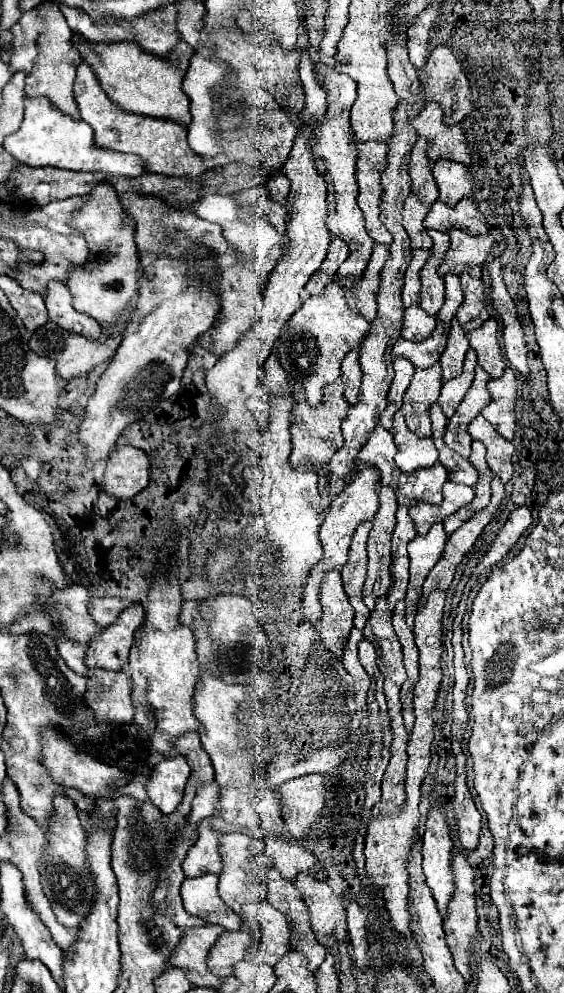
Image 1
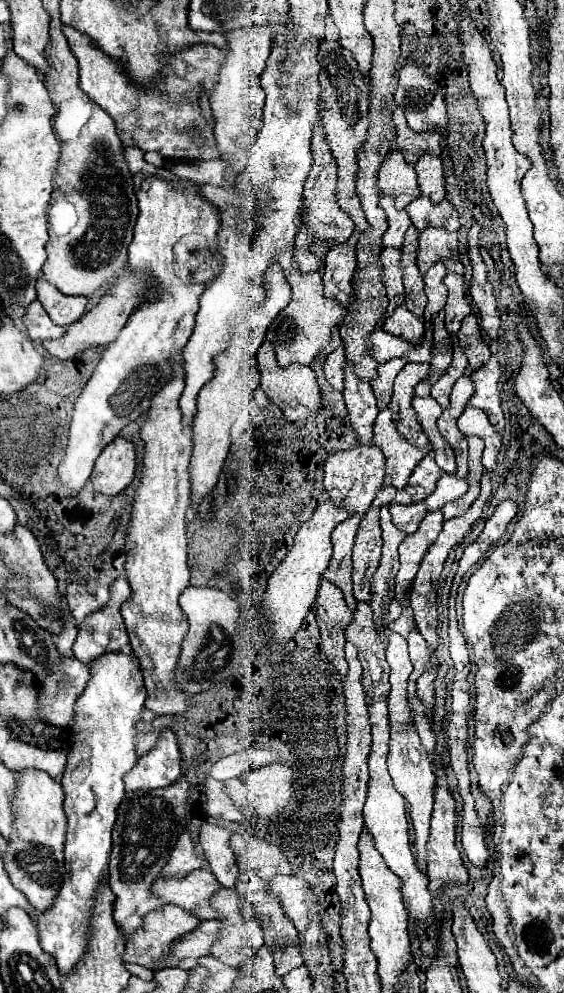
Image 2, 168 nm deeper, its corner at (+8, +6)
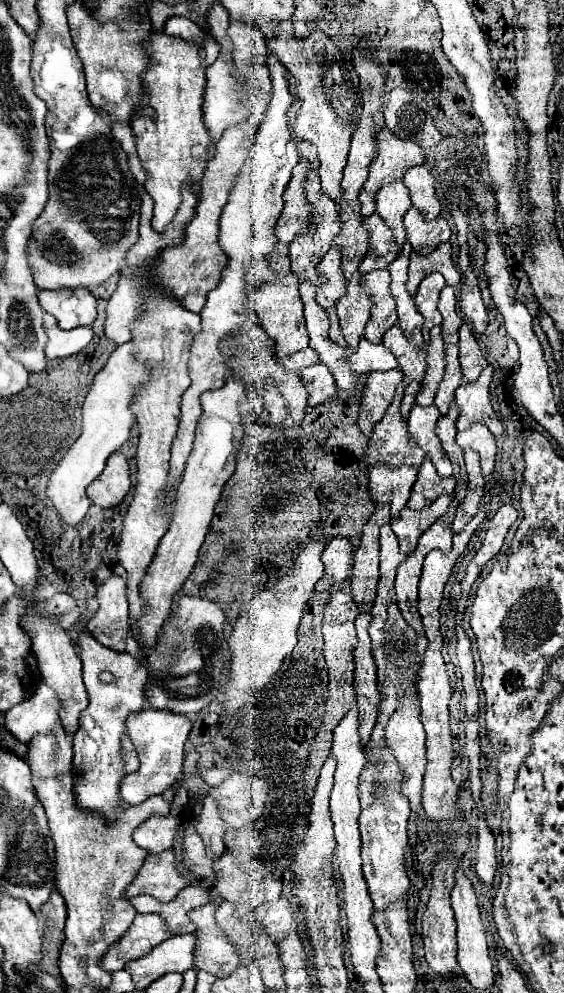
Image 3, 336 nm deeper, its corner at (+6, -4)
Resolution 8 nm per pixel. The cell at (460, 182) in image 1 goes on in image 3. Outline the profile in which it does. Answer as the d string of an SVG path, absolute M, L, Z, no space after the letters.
M420 165L420 167L412 167L406 171L404 179L406 187L410 189L410 199L414 203L414 207L424 213L424 217L428 221L436 219L440 215L440 201L436 197L436 189L434 189L434 175L428 167Z

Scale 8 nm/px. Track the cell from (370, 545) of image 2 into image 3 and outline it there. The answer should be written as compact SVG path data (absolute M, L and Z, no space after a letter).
M378 505L368 523L364 525L360 547L354 553L354 565L352 565L352 597L354 603L362 613L368 613L374 595L376 595L376 583L378 583L378 563L380 563L380 543L378 543L378 531L380 525L390 521L390 507Z

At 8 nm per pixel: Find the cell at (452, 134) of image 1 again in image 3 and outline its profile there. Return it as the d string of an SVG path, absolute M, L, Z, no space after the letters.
M388 127L378 131L376 139L378 139L380 153L372 161L368 181L364 183L364 187L360 191L360 203L362 203L364 217L374 213L372 199L374 199L378 187L382 187L384 183L402 181L402 177L408 169L426 163L426 153L414 141L398 139Z

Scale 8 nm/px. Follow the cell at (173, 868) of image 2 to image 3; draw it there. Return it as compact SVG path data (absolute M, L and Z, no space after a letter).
M172 849L154 855L152 859L146 859L142 869L138 871L136 879L130 883L128 891L124 891L126 899L132 899L136 895L152 895L160 901L174 899L180 889L188 885L186 877L176 865L176 853Z

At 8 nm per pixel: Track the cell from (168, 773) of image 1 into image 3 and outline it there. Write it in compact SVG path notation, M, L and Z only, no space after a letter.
M140 711L140 715L132 715L128 719L128 735L134 741L134 747L140 757L140 769L136 773L130 773L124 777L124 783L120 783L120 797L130 803L138 805L146 801L152 795L162 795L170 787L178 783L182 777L182 761L184 761L184 743L188 739L188 733L192 729L192 723L186 715L178 715L172 711Z

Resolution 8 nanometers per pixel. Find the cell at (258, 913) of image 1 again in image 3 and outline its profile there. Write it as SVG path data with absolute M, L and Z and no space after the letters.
M214 901L192 909L188 915L192 919L192 923L196 923L196 935L198 935L198 939L196 939L196 969L204 969L216 977L228 977L240 967L240 951L238 951L238 945L234 945L226 937L226 933L218 927L214 915L216 915Z

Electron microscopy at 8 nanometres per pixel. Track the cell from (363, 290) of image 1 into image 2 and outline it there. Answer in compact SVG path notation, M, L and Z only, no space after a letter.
M356 229L348 241L342 245L334 245L326 253L326 269L324 269L324 295L332 301L338 301L342 307L346 307L346 301L350 301L352 293L352 273L356 267L356 253L354 245L358 241L360 231Z

